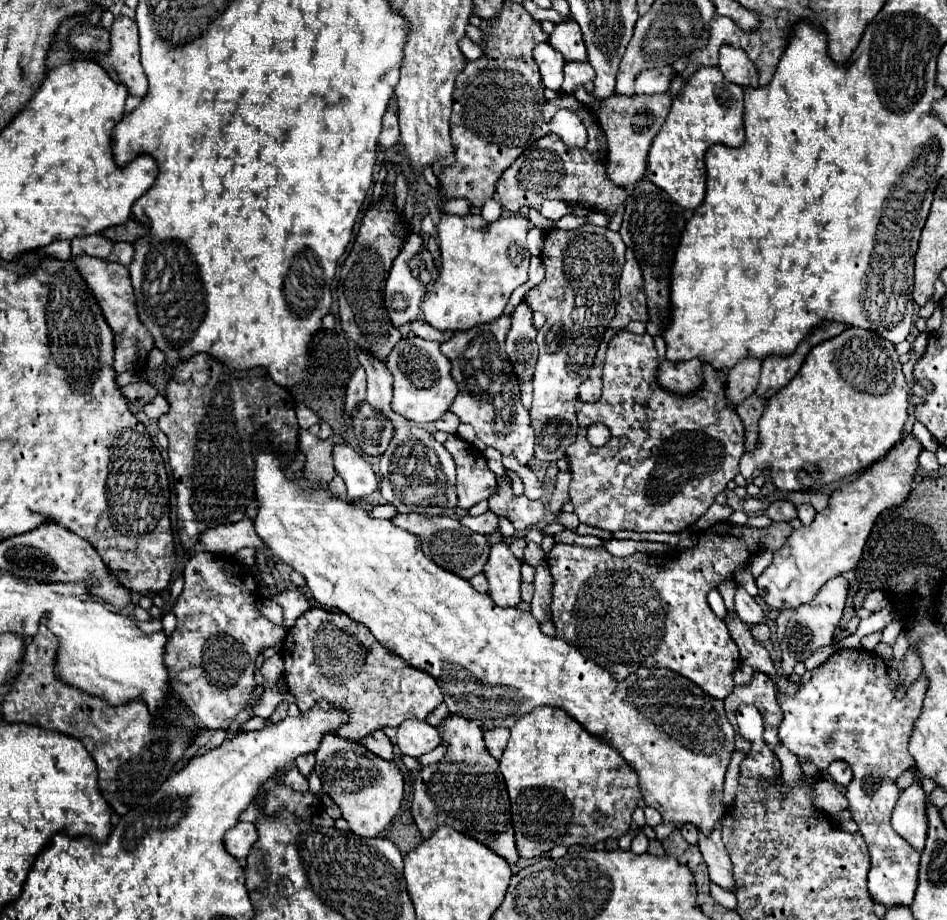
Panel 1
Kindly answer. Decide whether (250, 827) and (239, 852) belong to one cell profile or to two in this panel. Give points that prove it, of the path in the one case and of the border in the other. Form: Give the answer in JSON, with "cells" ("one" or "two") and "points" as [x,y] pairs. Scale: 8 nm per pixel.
{"cells":"one","points":[[248,838]]}

